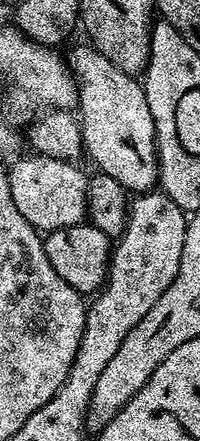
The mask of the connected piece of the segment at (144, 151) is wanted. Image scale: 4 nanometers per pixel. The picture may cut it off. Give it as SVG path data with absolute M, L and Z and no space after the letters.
M83 46L74 48L66 62L76 81L84 154L92 158L99 174L114 177L129 193L153 190L160 182L160 162L156 156L154 117L150 117L150 105L146 105L143 82L106 61L96 47Z

